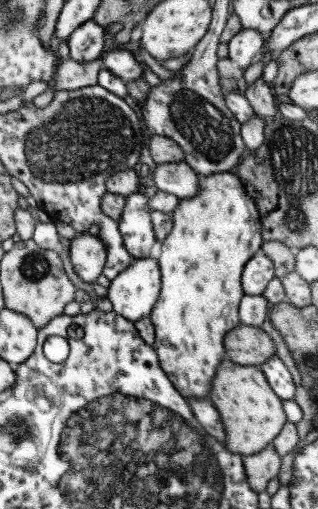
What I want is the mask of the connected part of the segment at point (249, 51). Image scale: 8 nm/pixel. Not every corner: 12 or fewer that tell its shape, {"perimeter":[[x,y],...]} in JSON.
{"perimeter":[[240,29],[227,42],[227,58],[244,72],[261,52],[265,34]]}

